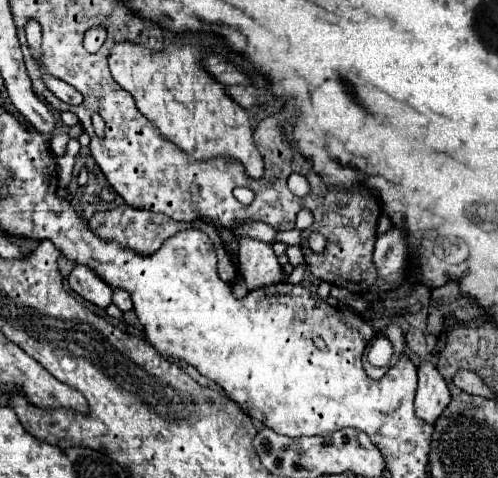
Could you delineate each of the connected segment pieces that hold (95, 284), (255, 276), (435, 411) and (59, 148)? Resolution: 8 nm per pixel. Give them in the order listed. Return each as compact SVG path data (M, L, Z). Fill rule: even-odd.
M75 266L71 276L69 276L69 288L73 292L77 292L81 298L89 300L91 304L99 306L99 308L107 308L111 304L111 296L113 296L113 288L103 284L101 278L97 278L95 272L91 272L85 266Z
M239 238L239 272L245 278L247 290L257 290L261 286L279 284L283 278L283 268L277 262L277 256L271 244Z
M431 362L419 366L419 388L415 396L415 414L425 422L435 422L447 404L451 402L451 392Z
M60 132L50 139L49 146L51 146L51 150L53 150L54 154L61 156L65 153L68 142L69 134Z

